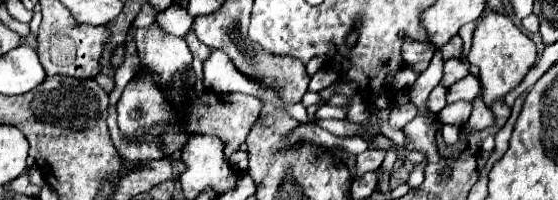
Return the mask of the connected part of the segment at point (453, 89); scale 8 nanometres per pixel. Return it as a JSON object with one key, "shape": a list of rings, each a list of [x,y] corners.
{"shape":[[[469,74],[447,89],[447,104],[455,103],[455,101],[473,101],[477,91],[480,91],[480,81]]]}

